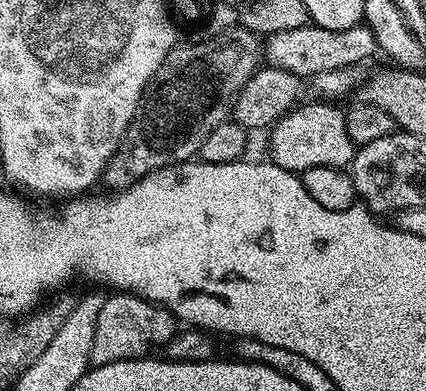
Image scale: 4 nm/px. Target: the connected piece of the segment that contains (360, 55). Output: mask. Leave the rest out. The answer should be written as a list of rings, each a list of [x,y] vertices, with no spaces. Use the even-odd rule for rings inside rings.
[[[309,23],[306,27],[298,27],[298,31],[271,34],[266,41],[267,64],[273,69],[290,71],[301,79],[311,79],[322,71],[360,67],[377,53],[374,31],[370,31],[367,23],[346,27],[346,31],[326,31],[326,27]]]

